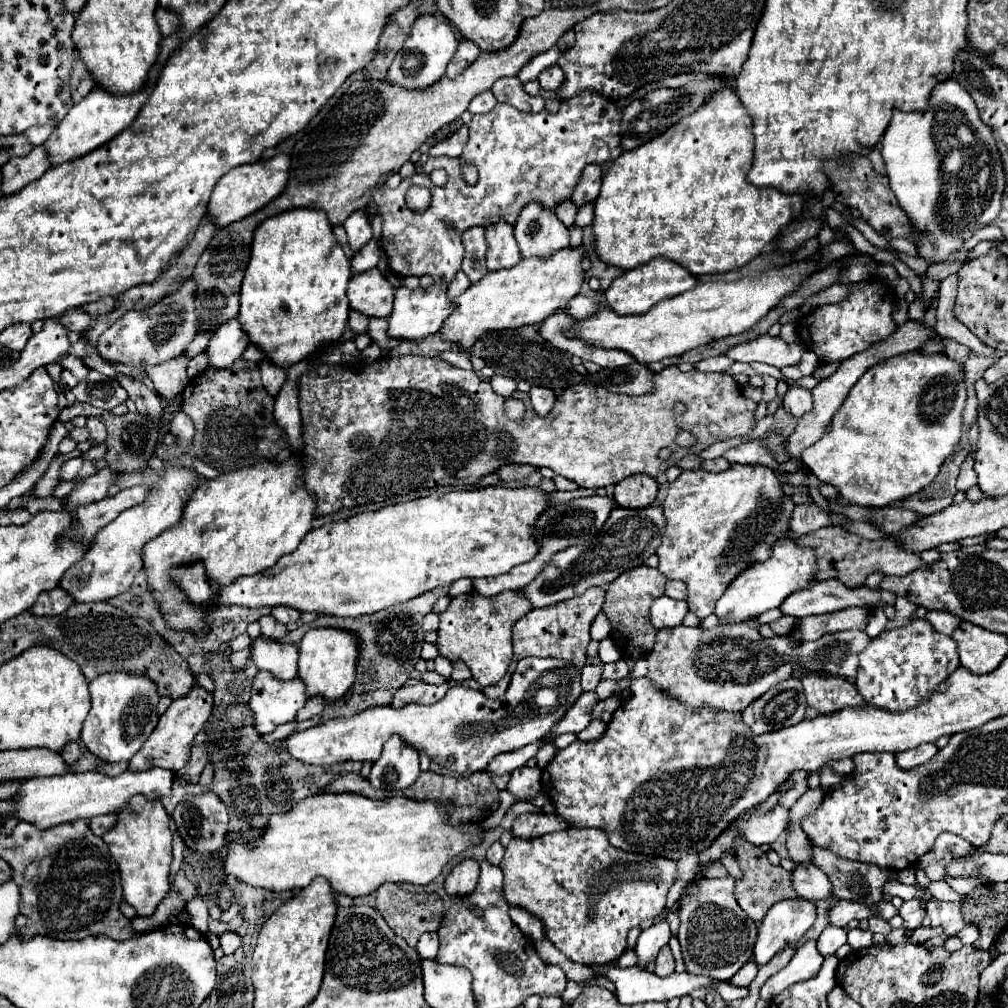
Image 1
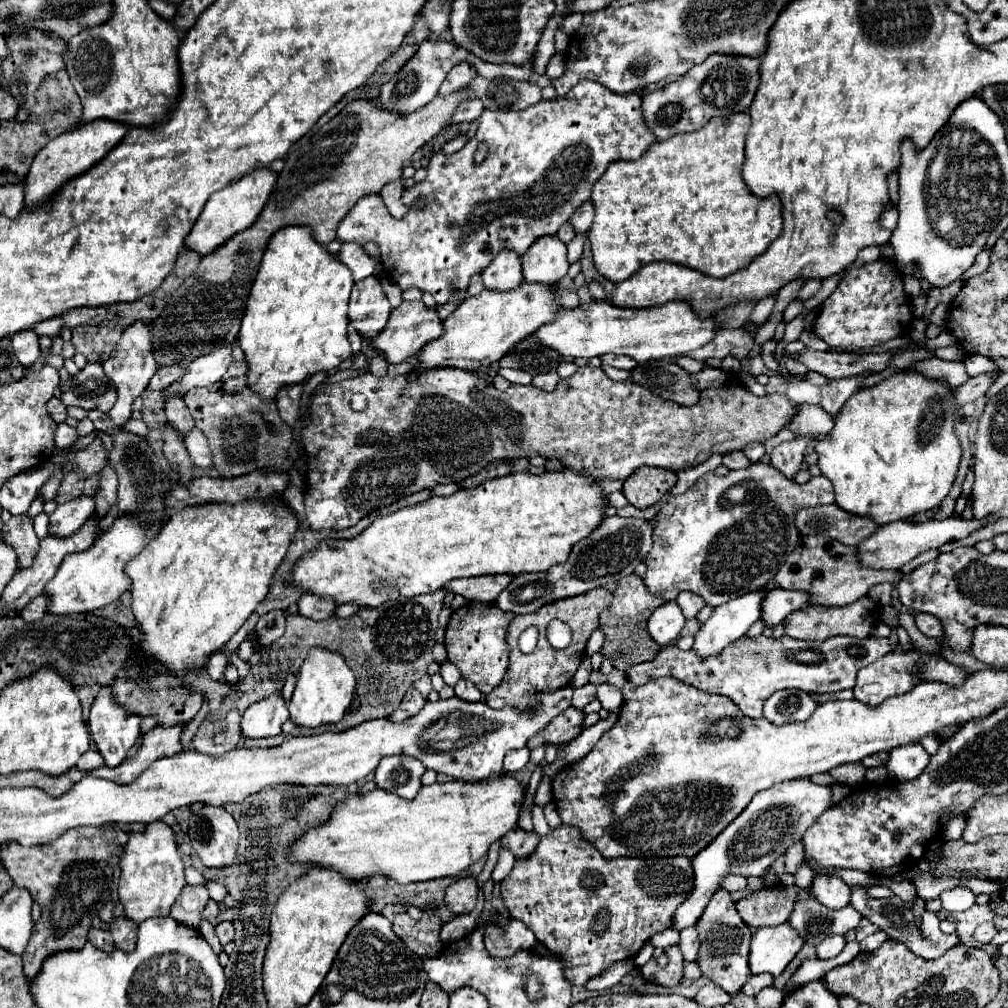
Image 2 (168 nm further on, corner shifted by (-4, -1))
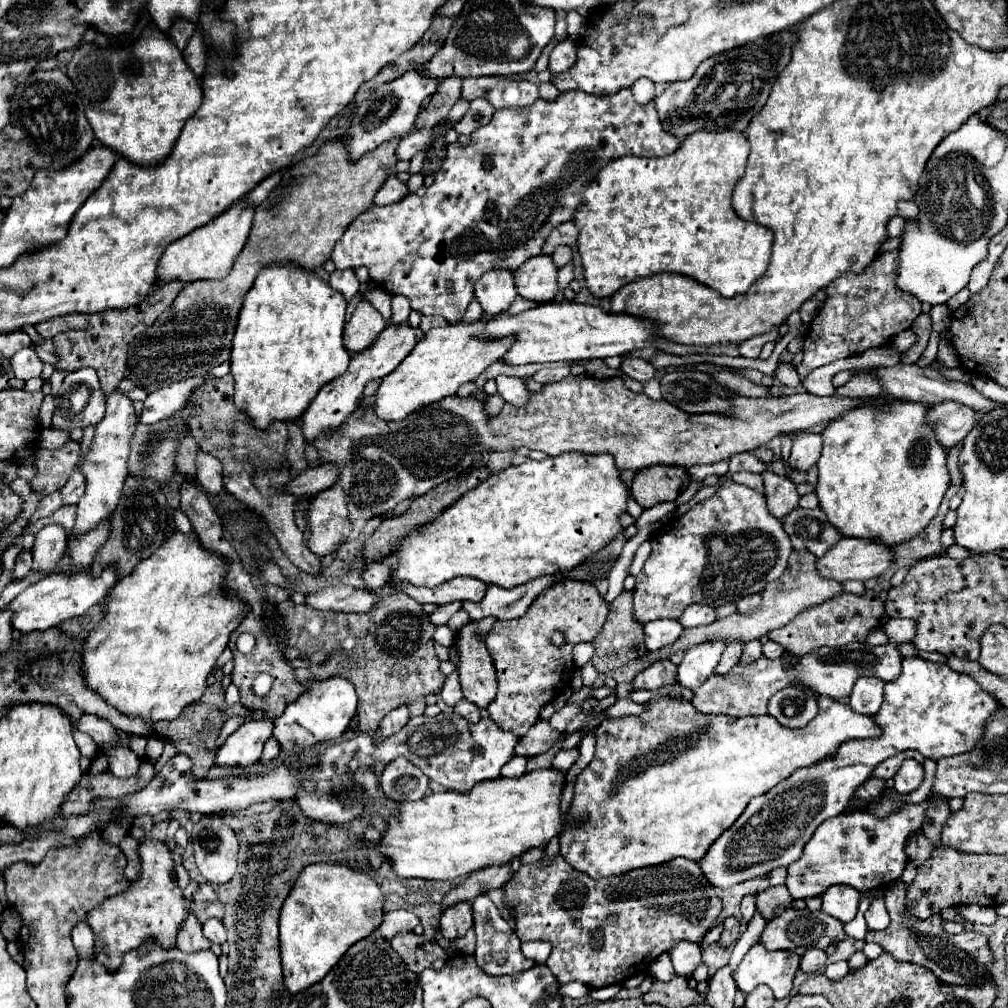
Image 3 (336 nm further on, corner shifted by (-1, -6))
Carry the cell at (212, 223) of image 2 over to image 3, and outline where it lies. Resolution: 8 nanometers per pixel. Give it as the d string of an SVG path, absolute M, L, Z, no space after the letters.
M246 198L236 202L228 212L218 216L218 220L212 220L204 228L198 228L190 232L188 236L172 242L164 256L160 258L160 268L158 268L158 286L166 284L168 280L180 280L184 284L196 282L196 280L220 280L228 276L232 264L236 262L238 254L242 252L250 226L254 218L254 208L248 206Z

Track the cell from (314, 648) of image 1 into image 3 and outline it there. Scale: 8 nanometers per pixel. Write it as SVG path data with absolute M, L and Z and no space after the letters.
M338 676L318 680L310 686L306 694L302 694L296 702L288 704L278 720L274 720L272 738L278 740L282 750L294 752L294 748L298 748L298 752L304 752L318 742L340 738L348 730L354 714L356 714L356 692L348 680Z

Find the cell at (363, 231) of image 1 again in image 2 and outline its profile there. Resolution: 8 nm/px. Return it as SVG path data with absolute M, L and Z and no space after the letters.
M343 243L339 251L339 259L351 269L353 281L365 279L381 269L381 263L365 253L365 249L359 243Z

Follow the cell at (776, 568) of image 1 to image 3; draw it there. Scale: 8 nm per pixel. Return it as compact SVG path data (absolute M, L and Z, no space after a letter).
M712 642L712 644L698 644L684 654L682 664L676 672L676 684L688 690L696 690L716 668L726 644Z

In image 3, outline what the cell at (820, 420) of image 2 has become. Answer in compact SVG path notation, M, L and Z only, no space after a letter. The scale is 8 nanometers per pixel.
M798 432L796 438L792 438L792 452L788 458L788 466L792 470L808 472L810 466L816 464L822 452L822 436L820 434L804 434Z

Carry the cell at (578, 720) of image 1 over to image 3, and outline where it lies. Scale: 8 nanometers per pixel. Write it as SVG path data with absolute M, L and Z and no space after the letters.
M538 720L536 722L536 728L532 728L532 732L528 732L528 736L520 736L518 738L518 744L516 744L516 754L520 756L538 756L538 754L544 754L552 748L552 744L556 740L560 740L560 732L552 730L548 720Z

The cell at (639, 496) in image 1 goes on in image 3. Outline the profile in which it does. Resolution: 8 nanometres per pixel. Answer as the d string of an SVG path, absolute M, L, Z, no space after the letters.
M564 452L542 462L526 460L520 466L510 466L480 482L474 490L466 492L446 512L442 512L434 522L418 528L412 536L404 538L400 548L392 552L400 558L400 564L392 568L392 578L406 580L414 586L432 588L456 576L470 576L484 580L486 584L514 588L538 576L570 572L582 562L594 558L598 550L608 546L624 530L624 526L620 524L620 516L626 512L626 502L630 494L640 506L650 508L660 502L676 500L676 496L684 490L684 484L690 484L686 468L652 466L636 474L628 492L628 486L620 480L620 470L616 468L616 460L610 452Z

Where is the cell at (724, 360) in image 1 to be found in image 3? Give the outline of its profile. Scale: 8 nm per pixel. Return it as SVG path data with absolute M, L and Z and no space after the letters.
M774 328L774 330L766 332L766 334L760 334L760 336L756 336L756 338L752 338L752 340L748 340L748 342L738 346L740 356L744 356L744 358L758 358L760 352L762 352L762 346L766 342L774 342L776 338L778 338L778 328Z

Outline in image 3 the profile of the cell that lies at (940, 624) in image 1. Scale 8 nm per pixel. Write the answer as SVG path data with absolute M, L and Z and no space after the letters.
M894 618L888 620L882 630L886 632L888 640L892 644L902 644L902 642L910 642L916 634L916 622L914 620L904 620L904 618Z

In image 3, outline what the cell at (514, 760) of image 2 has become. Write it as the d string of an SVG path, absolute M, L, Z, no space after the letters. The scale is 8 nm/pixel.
M514 756L504 768L502 768L502 776L506 778L520 778L526 774L526 758L524 756Z

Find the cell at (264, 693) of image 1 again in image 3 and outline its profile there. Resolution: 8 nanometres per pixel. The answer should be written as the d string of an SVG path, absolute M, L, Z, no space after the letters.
M272 720L244 722L228 740L218 748L216 766L222 768L246 768L260 760L264 742L272 736Z

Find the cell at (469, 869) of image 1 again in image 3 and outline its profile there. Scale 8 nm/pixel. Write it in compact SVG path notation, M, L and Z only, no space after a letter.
M460 902L442 912L440 932L448 940L462 938L472 928L472 908L468 902Z

